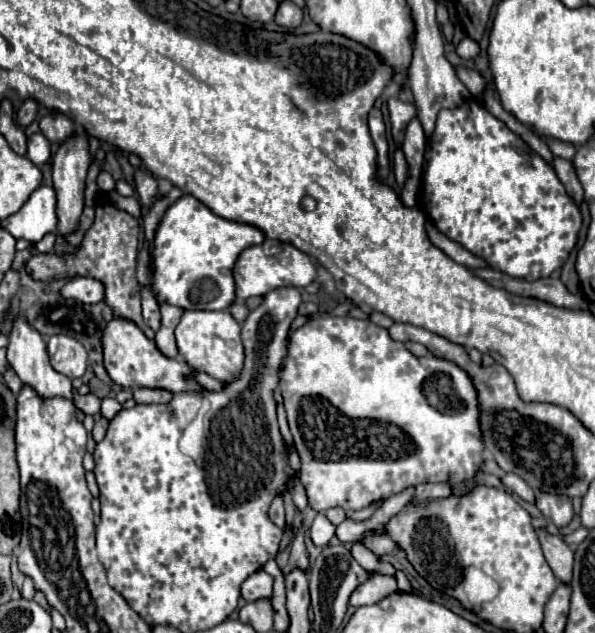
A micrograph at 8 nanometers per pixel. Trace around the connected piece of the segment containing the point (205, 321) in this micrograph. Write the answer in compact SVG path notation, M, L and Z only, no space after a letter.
M183 311L175 329L175 341L181 359L189 367L207 373L221 383L229 383L237 379L237 373L241 373L243 365L243 345L239 331L241 325L227 311Z

